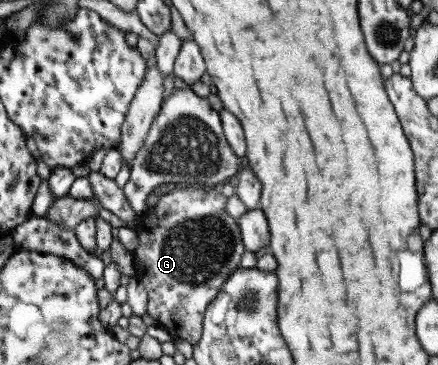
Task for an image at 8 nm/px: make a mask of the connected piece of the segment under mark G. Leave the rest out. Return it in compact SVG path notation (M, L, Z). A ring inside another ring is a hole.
M190 186L173 188L159 196L155 205L135 221L133 230L138 243L131 253L134 257L134 273L146 292L146 313L156 321L156 325L165 328L173 339L183 339L190 344L199 341L205 309L228 275L238 267L244 252L238 225L235 218L225 213L225 202L226 197L217 189Z

